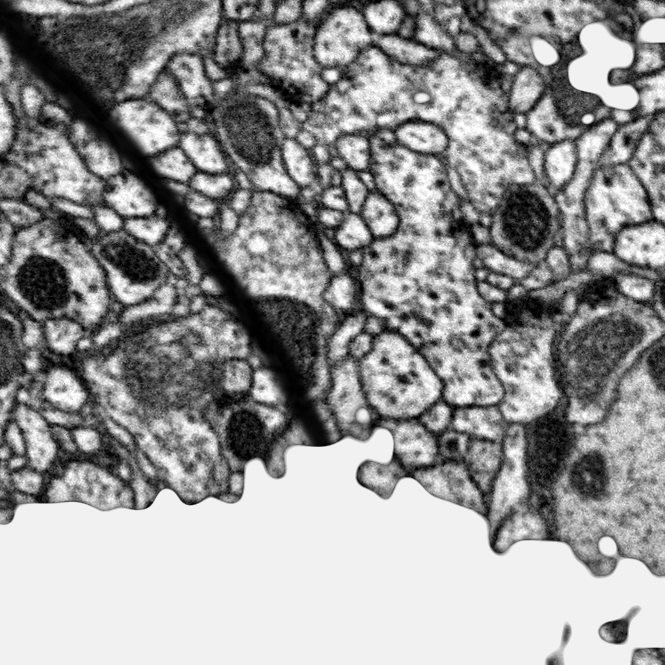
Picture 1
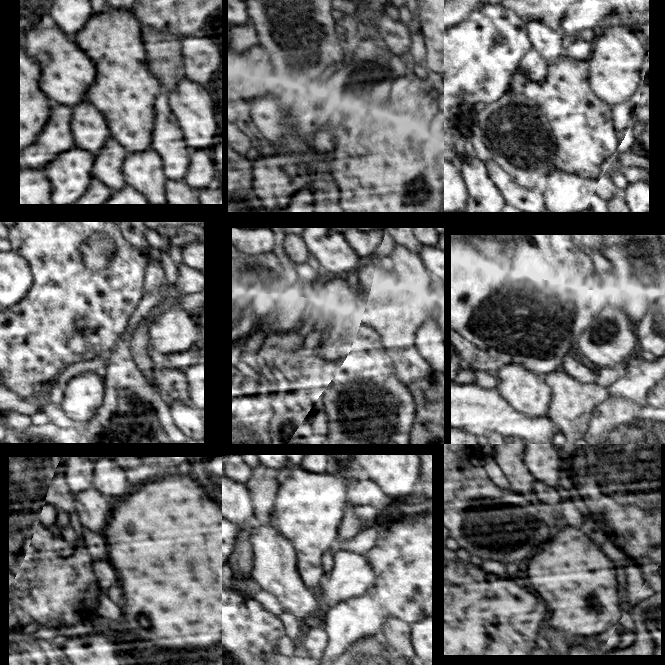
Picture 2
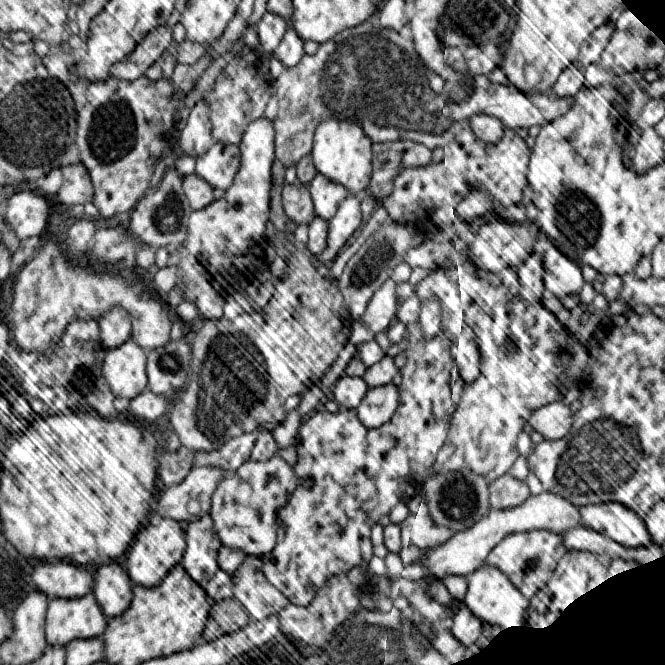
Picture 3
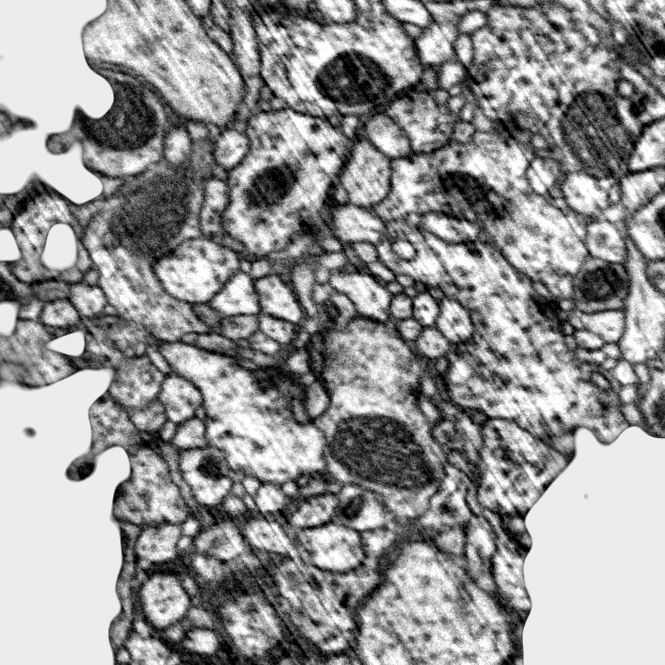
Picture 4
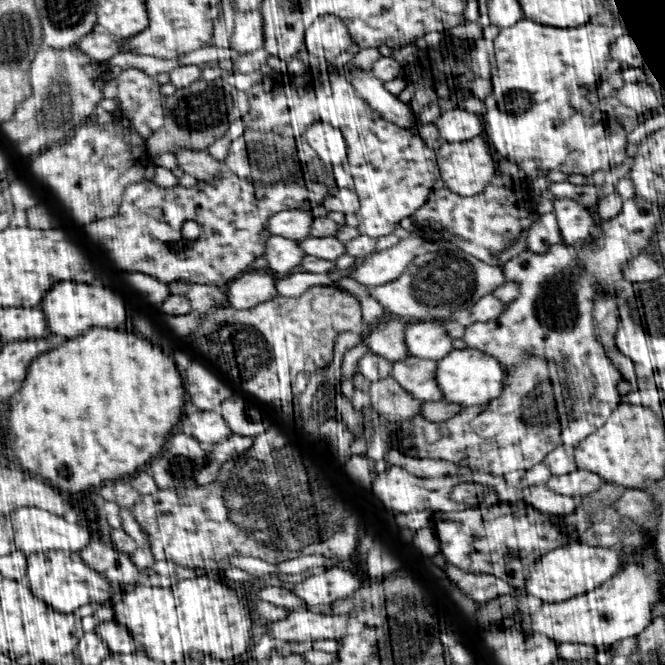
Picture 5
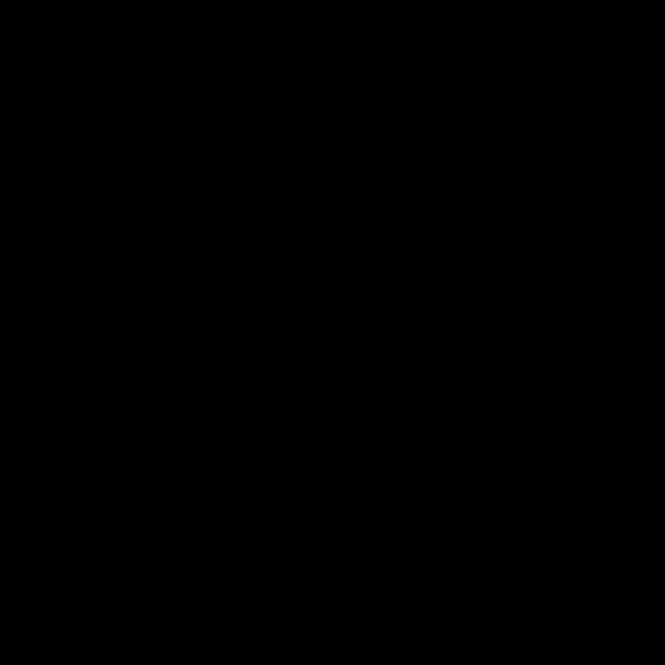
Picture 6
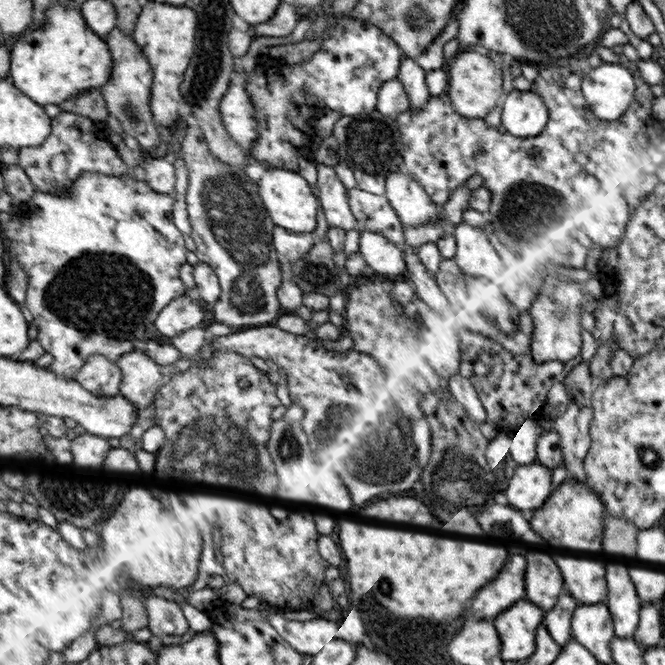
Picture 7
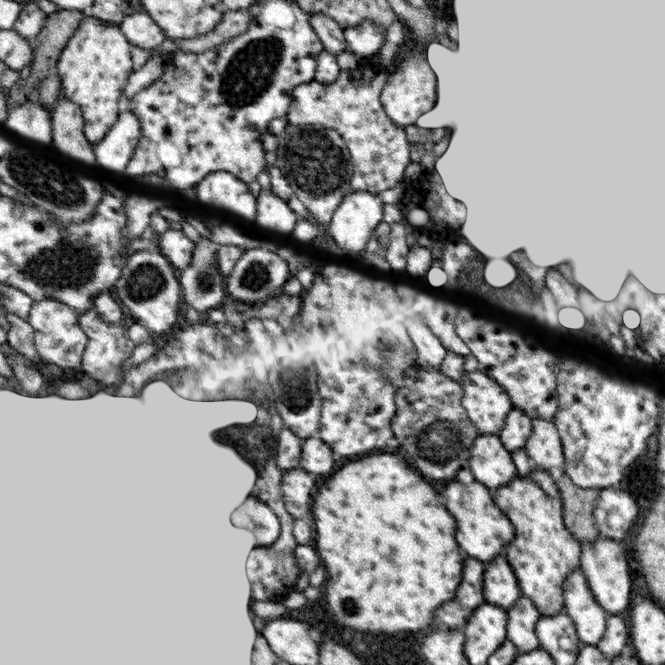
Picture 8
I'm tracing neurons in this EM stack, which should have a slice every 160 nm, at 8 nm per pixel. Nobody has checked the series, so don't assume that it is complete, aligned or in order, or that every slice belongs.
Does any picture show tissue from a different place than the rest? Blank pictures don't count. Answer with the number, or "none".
none

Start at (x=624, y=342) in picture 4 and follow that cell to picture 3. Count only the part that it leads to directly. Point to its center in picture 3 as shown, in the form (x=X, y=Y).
(x=465, y=551)

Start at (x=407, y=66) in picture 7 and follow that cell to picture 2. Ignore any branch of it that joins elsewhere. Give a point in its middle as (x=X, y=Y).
(x=549, y=42)

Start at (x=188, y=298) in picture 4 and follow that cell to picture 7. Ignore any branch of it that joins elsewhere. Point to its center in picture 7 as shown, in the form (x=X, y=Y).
(x=288, y=197)

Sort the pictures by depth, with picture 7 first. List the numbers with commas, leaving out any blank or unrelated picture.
7, 2, 8, 5, 1, 3, 4

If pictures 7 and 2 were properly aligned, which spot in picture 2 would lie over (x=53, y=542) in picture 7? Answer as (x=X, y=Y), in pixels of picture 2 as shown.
(x=486, y=581)

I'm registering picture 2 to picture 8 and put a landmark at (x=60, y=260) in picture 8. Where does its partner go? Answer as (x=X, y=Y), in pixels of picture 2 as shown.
(x=516, y=315)

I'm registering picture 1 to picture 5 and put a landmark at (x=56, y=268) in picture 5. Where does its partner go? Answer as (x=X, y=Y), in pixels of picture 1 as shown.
(x=441, y=490)

